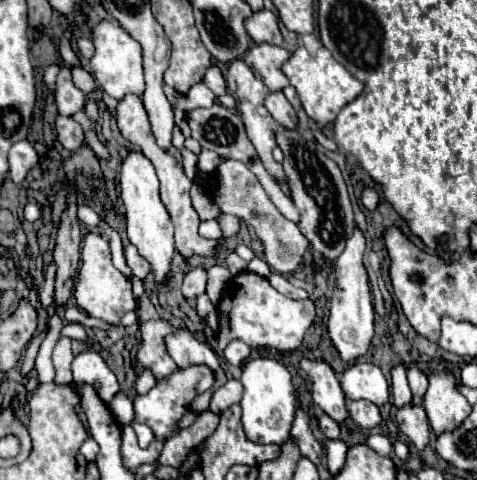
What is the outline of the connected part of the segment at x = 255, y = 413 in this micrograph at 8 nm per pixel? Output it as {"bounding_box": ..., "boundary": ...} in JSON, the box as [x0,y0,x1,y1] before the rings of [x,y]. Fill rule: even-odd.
{"bounding_box":[240,357,296,445],"boundary":[[[258,357],[258,359],[248,361],[242,367],[240,381],[244,385],[240,407],[242,407],[242,425],[246,431],[246,437],[262,445],[286,443],[290,437],[294,413],[296,413],[296,397],[294,397],[294,385],[292,385],[290,371],[276,359]]]}

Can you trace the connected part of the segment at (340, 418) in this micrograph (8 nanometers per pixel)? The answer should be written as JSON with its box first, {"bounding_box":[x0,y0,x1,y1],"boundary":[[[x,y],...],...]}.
{"bounding_box":[302,361,348,423],"boundary":[[[302,361],[302,371],[312,383],[312,399],[316,407],[320,407],[326,415],[330,415],[336,423],[344,423],[348,417],[348,409],[344,403],[344,391],[338,383],[338,377],[324,361]]]}

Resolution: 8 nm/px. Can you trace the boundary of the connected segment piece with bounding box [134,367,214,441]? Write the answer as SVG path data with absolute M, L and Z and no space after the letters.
M192 367L192 369L176 371L174 375L158 381L148 395L134 399L134 419L138 423L148 425L154 431L156 439L166 441L166 439L170 439L172 435L176 435L180 431L178 421L190 411L190 403L194 401L194 397L198 397L200 393L210 389L212 383L214 383L214 377L212 377L210 369Z

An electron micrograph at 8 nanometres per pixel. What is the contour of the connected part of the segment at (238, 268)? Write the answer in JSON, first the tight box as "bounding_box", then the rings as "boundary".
{"bounding_box":[226,253,246,275],"boundary":[[[230,253],[230,255],[228,255],[226,265],[228,265],[228,269],[230,269],[230,273],[232,273],[232,275],[246,271],[246,261],[244,261],[244,259],[240,259],[236,253]]]}

